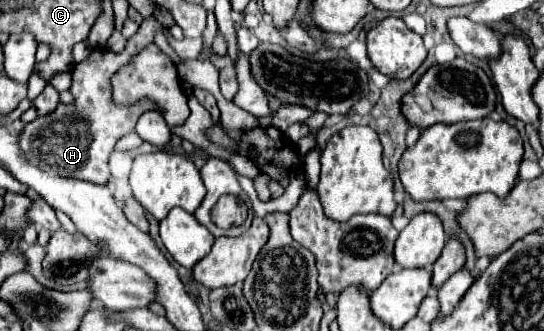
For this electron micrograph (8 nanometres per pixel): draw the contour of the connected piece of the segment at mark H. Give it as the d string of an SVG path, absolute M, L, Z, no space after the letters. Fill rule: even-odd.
M149 16L147 20L141 22L137 34L127 40L125 50L115 54L107 48L93 48L91 54L75 64L71 68L71 88L69 92L73 94L73 104L61 104L57 110L37 116L33 122L25 124L25 128L19 134L19 144L21 152L25 158L33 162L33 166L57 174L57 178L79 178L87 180L93 184L107 184L109 180L109 156L117 144L117 140L129 132L135 130L137 118L147 110L153 108L151 100L141 100L133 106L115 106L111 104L111 86L109 78L123 66L127 64L137 52L141 52L147 44L153 42L153 34L161 30L161 24L155 20L155 16Z

